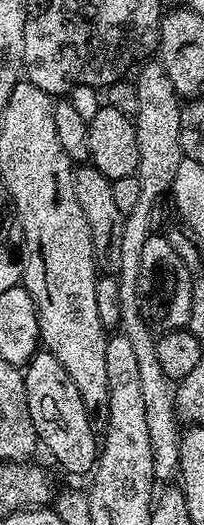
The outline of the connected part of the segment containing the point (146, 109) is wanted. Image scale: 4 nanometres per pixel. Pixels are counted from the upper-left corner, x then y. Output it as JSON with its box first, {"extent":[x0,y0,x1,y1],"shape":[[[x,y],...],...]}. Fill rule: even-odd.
{"extent":[116,61,183,483],"shape":[[[147,61],[137,74],[138,83],[134,86],[134,98],[138,101],[138,115],[135,113],[132,121],[138,145],[136,176],[140,180],[140,196],[136,199],[132,212],[125,214],[122,258],[116,277],[120,288],[122,316],[120,332],[128,336],[140,368],[140,389],[144,395],[144,413],[148,419],[148,440],[152,440],[152,468],[155,479],[162,483],[178,474],[182,434],[180,429],[178,430],[180,422],[174,409],[175,387],[172,385],[172,379],[164,376],[164,368],[160,368],[160,360],[156,356],[158,338],[140,312],[138,277],[140,276],[140,252],[144,248],[144,240],[148,240],[148,236],[152,233],[152,208],[156,208],[158,201],[167,197],[168,191],[176,180],[176,168],[180,168],[183,160],[180,148],[182,106],[176,88],[172,88],[172,80],[168,80],[168,72],[164,72],[161,62]]]}

